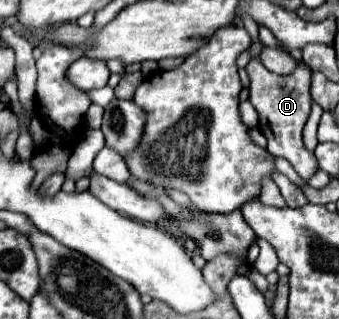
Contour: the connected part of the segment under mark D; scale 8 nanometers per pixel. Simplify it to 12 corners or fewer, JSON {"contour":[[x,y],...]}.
{"contour":[[249,47],[249,101],[267,151],[307,181],[319,169],[301,141],[311,111],[311,69],[287,77]]}

